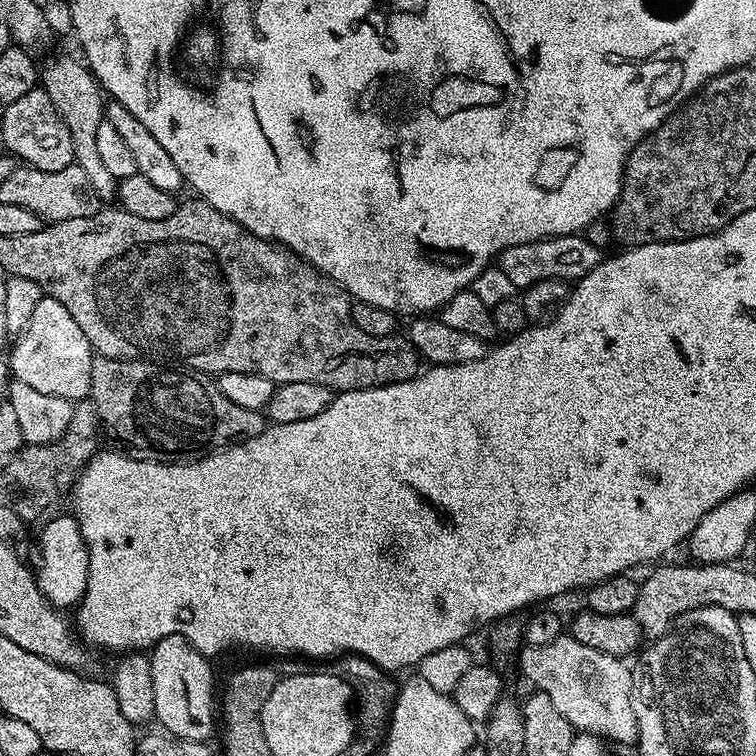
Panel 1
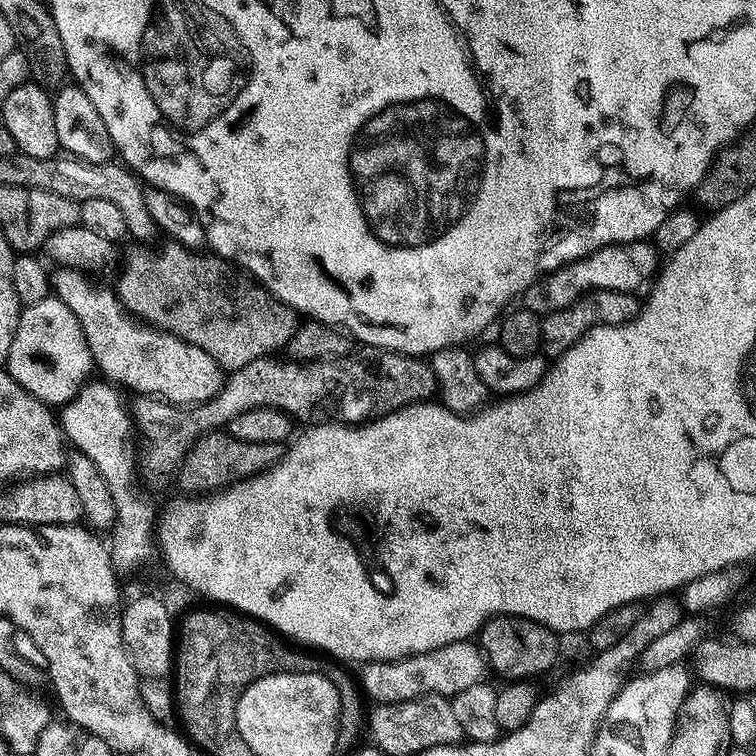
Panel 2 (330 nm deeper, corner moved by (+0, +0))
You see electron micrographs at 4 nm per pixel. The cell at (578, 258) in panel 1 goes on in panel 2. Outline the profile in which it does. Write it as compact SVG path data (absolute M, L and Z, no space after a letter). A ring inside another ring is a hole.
M635 240L629 244L611 244L535 280L524 291L523 307L530 309L535 316L543 318L549 316L554 310L562 310L566 306L570 306L588 292L598 290L636 292L644 283L647 285L657 275L662 264L660 258L662 256L655 243L648 240Z

